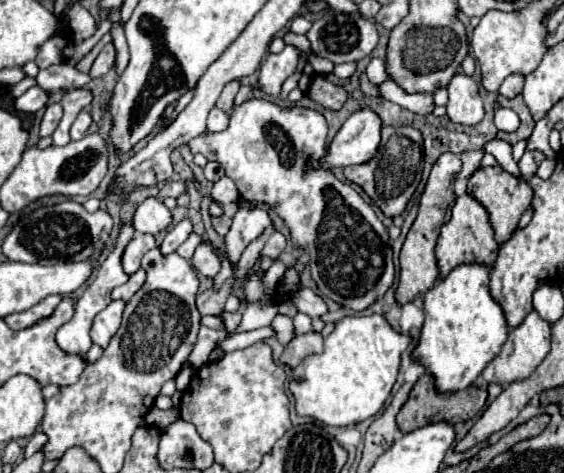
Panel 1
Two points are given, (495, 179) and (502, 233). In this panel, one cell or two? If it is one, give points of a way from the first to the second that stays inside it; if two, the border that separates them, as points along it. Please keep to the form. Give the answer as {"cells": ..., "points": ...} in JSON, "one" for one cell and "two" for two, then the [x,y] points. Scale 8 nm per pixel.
{"cells":"one","points":[[502,205]]}

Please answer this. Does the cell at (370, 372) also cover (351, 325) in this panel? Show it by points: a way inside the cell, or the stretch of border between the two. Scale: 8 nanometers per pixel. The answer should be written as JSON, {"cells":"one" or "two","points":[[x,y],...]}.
{"cells":"one","points":[[364,348]]}

